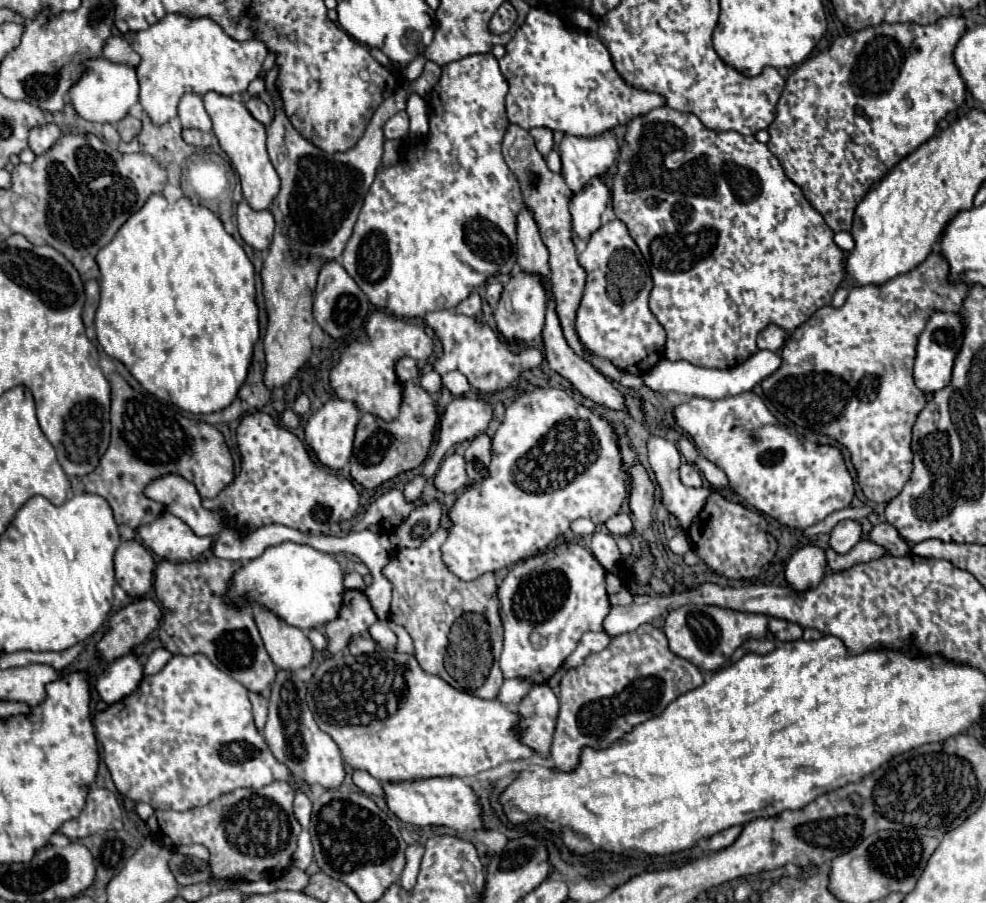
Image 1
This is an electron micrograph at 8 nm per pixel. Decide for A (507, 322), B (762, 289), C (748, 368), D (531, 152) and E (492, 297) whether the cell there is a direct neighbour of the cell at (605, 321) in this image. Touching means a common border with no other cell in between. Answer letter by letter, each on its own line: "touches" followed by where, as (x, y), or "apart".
A: apart
B: touches (651, 280)
C: touches (652, 368)
D: touches (575, 319)
E: apart

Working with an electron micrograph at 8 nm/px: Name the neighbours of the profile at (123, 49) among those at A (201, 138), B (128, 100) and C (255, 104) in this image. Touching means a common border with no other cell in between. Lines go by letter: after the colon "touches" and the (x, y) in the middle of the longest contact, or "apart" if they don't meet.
A: apart
B: touches (118, 62)
C: apart

